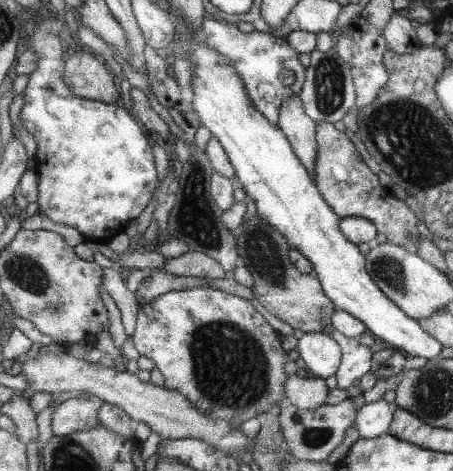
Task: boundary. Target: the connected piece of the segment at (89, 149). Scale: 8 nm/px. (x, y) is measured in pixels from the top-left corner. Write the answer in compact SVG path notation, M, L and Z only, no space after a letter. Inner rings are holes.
M44 18L32 25L34 33L28 39L25 48L38 55L36 69L28 75L28 82L22 92L22 107L17 115L19 123L34 138L36 151L31 158L38 175L37 200L38 213L45 215L54 223L62 223L74 227L85 241L105 242L122 232L126 223L140 216L153 195L156 183L154 161L150 153L150 145L146 147L146 137L142 135L140 125L130 117L126 109L118 103L107 104L100 100L78 97L67 86L62 63L62 45L58 39L58 31L62 21Z

